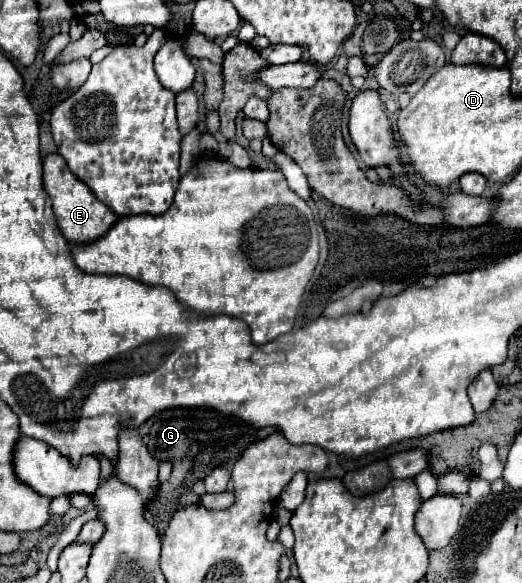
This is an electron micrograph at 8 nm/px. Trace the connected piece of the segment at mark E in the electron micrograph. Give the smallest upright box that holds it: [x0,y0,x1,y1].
[44,154,118,244]

